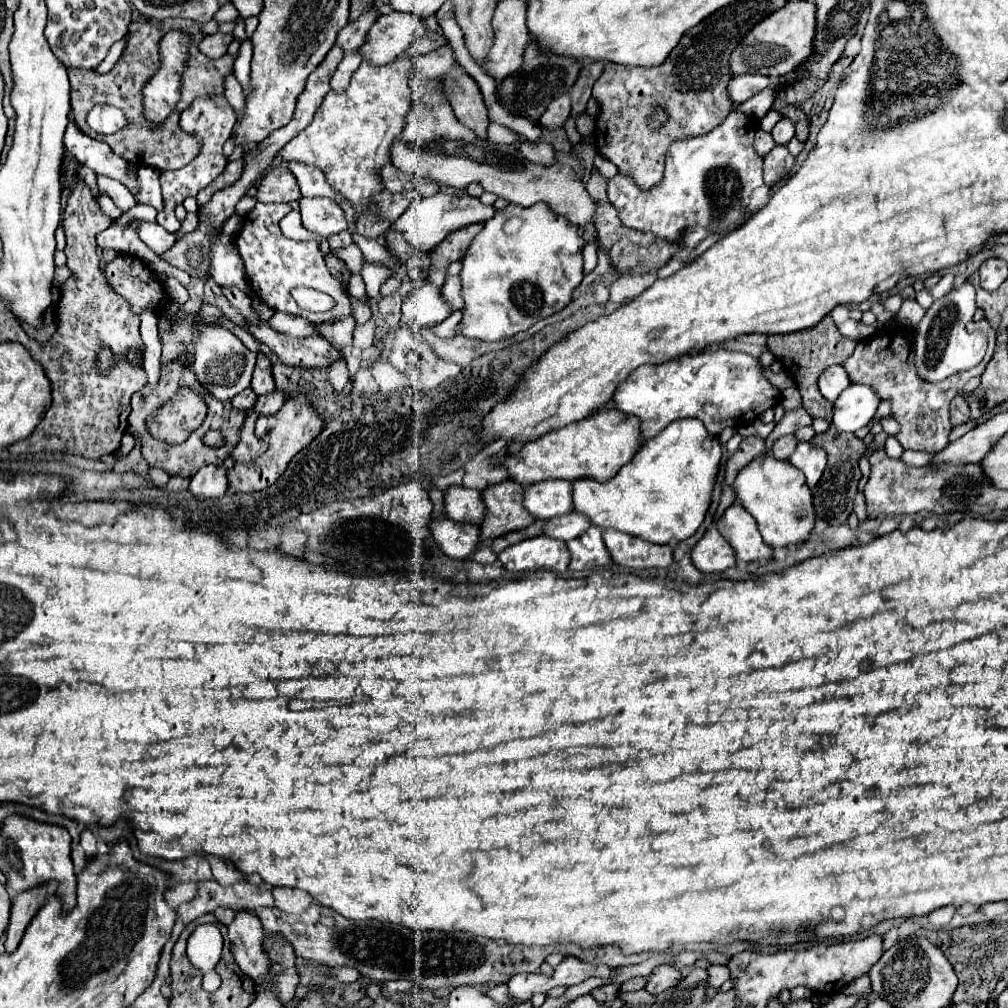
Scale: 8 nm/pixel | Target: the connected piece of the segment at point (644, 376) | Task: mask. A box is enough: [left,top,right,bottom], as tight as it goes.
[613,348,781,440]

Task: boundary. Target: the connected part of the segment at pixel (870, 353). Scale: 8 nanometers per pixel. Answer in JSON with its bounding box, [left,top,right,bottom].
[845,318,995,452]

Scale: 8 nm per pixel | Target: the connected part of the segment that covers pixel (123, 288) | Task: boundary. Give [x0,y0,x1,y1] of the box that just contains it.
[105,256,165,314]

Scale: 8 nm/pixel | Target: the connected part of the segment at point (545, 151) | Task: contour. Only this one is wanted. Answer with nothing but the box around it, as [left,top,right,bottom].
[519,142,555,166]

